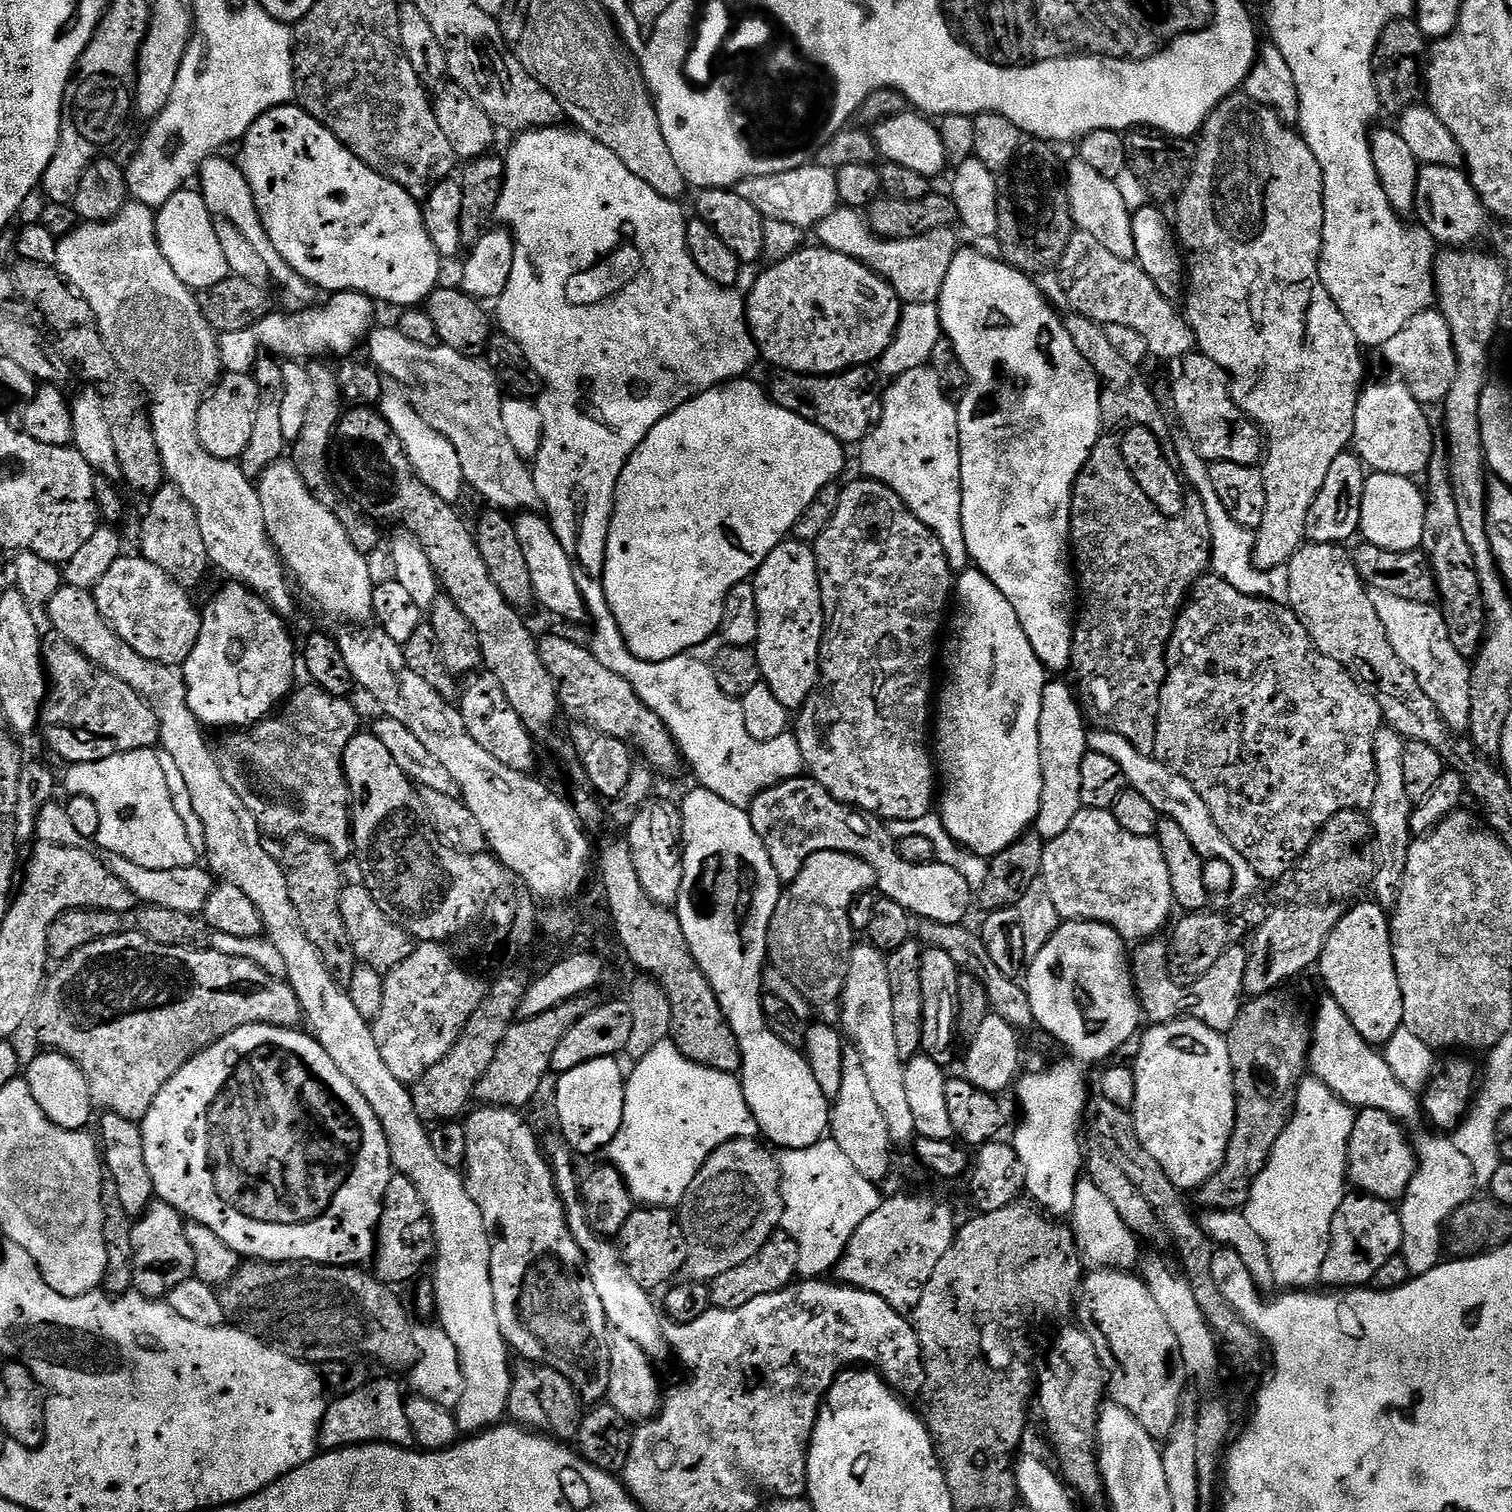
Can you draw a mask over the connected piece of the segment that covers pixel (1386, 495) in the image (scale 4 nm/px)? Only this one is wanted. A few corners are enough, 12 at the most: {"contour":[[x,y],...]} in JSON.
{"contour":[[1372,472],[1359,535],[1391,552],[1424,543],[1415,479]]}

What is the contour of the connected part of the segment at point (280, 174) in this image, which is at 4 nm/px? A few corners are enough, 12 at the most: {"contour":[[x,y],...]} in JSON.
{"contour":[[299,106],[238,163],[285,262],[400,310],[441,283],[417,197]]}

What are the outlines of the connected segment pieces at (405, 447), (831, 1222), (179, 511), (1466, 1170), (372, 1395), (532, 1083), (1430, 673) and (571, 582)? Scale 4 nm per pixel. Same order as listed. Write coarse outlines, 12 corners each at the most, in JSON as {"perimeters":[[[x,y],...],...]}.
{"perimeters":[[[404,385],[378,411],[418,476],[446,503],[466,492],[458,450],[421,418]],[[831,1138],[778,1163],[798,1273],[823,1277],[882,1193]],[[168,482],[147,502],[145,560],[185,586],[210,572],[198,514]],[[1415,1137],[1399,1201],[1413,1274],[1442,1260],[1450,1217],[1477,1195],[1455,1139]],[[373,1379],[336,1396],[321,1449],[412,1448],[405,1393]],[[567,1000],[506,1030],[475,1099],[524,1107],[552,1072],[554,1050],[594,1007]],[[1373,591],[1386,638],[1454,730],[1472,669],[1436,604]],[[543,515],[515,517],[535,597],[585,623],[578,569]]]}

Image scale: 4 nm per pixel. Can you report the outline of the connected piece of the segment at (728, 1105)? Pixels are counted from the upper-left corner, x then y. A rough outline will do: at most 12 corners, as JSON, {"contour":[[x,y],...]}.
{"contour":[[671,1039],[635,1061],[606,1147],[637,1205],[675,1209],[760,1131],[740,1078]]}

